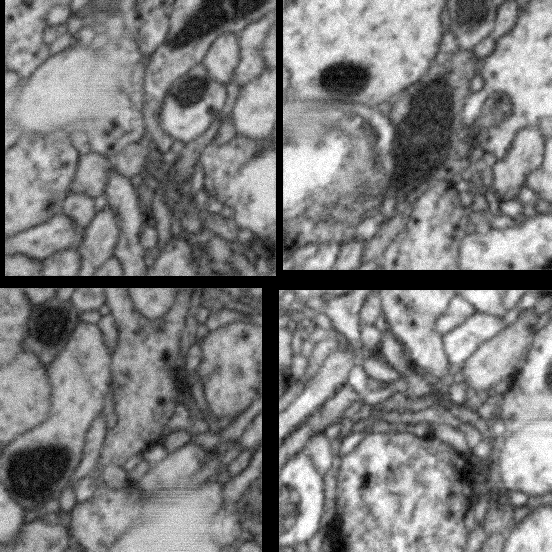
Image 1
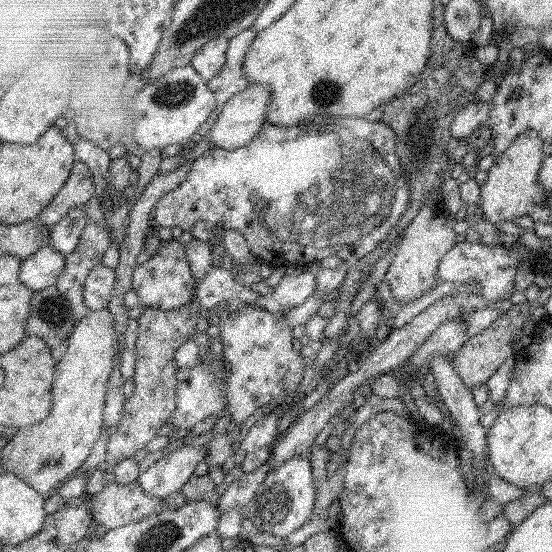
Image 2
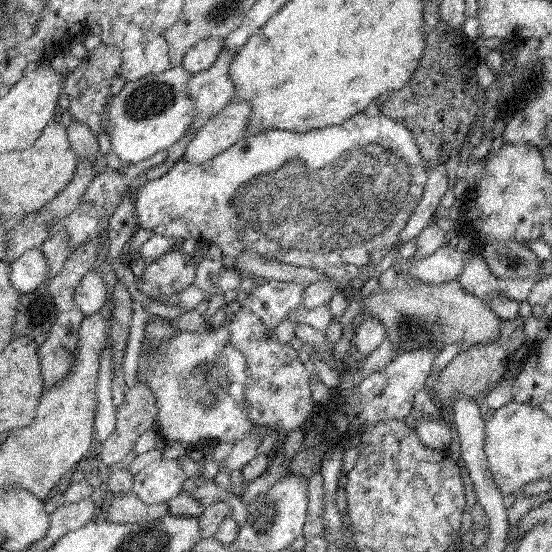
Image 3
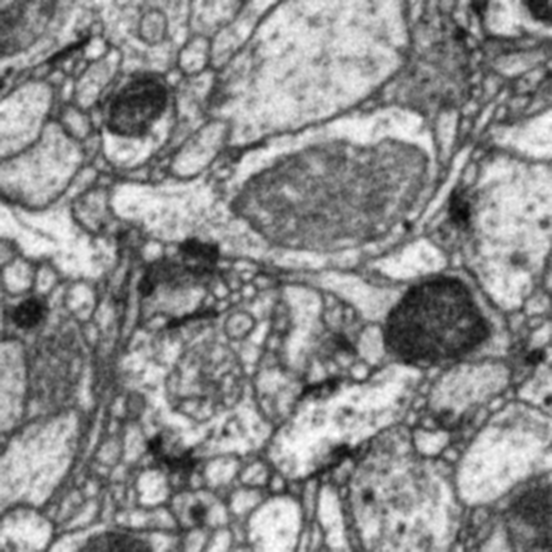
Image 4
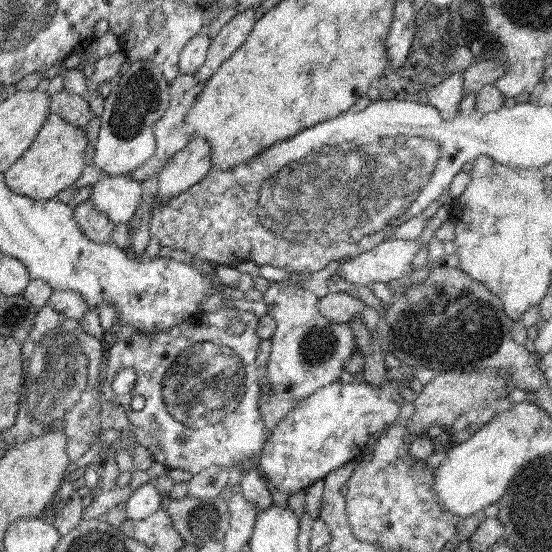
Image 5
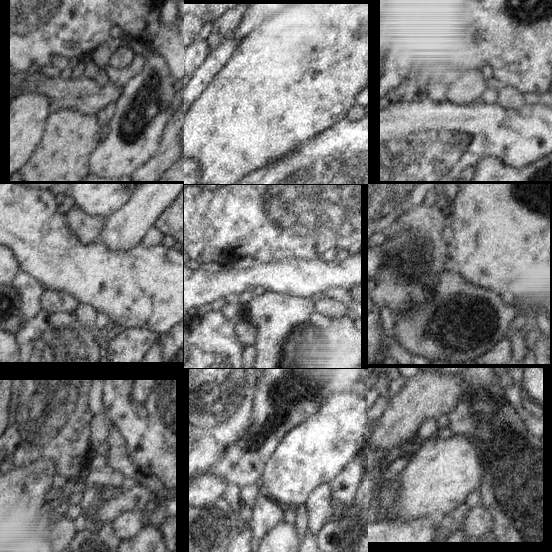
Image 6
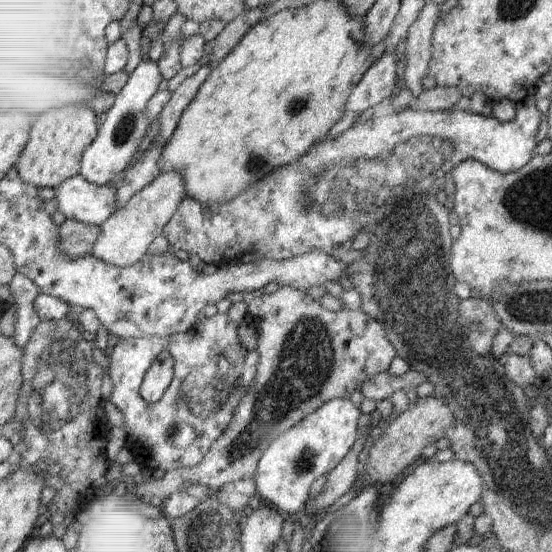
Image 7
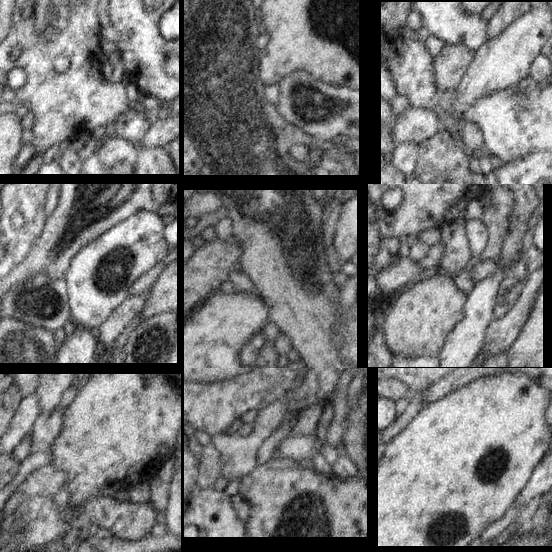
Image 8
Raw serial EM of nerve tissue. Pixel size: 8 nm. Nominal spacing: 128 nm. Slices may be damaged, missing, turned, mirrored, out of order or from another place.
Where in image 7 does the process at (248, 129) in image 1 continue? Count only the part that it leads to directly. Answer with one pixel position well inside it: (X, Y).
(124, 239)

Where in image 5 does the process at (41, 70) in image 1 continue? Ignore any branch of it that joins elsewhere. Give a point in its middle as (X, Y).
(0, 140)

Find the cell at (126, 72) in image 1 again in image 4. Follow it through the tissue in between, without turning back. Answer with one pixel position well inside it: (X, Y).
(99, 75)

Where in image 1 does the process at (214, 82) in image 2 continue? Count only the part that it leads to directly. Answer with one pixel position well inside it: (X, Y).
(251, 39)

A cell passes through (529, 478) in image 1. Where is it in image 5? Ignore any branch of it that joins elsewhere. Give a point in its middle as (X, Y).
(476, 474)

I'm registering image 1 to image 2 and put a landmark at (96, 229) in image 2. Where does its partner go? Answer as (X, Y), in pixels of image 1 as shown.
(100, 228)

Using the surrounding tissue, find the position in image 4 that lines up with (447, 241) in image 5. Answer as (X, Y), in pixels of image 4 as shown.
(447, 241)

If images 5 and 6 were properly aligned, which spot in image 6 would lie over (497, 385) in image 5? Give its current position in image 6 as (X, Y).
(488, 375)

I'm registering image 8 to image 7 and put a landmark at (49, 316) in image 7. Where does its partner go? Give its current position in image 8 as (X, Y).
(430, 134)

